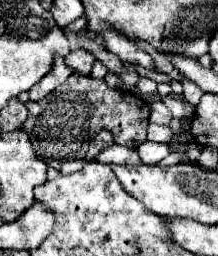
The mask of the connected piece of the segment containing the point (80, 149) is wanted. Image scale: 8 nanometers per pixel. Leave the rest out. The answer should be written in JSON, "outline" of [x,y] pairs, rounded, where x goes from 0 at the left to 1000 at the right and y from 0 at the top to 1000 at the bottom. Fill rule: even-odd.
{"outline":[[[335,285],[307,324],[289,324],[188,395],[124,395],[115,410],[133,426],[133,457],[106,480],[106,512],[124,512],[161,598],[197,629],[381,621],[408,551],[463,504],[500,504],[528,527],[537,566],[619,582],[638,574],[638,559],[665,551],[693,441],[683,402],[619,379],[610,363],[583,363],[564,348],[509,348],[472,309],[372,285]]]}

